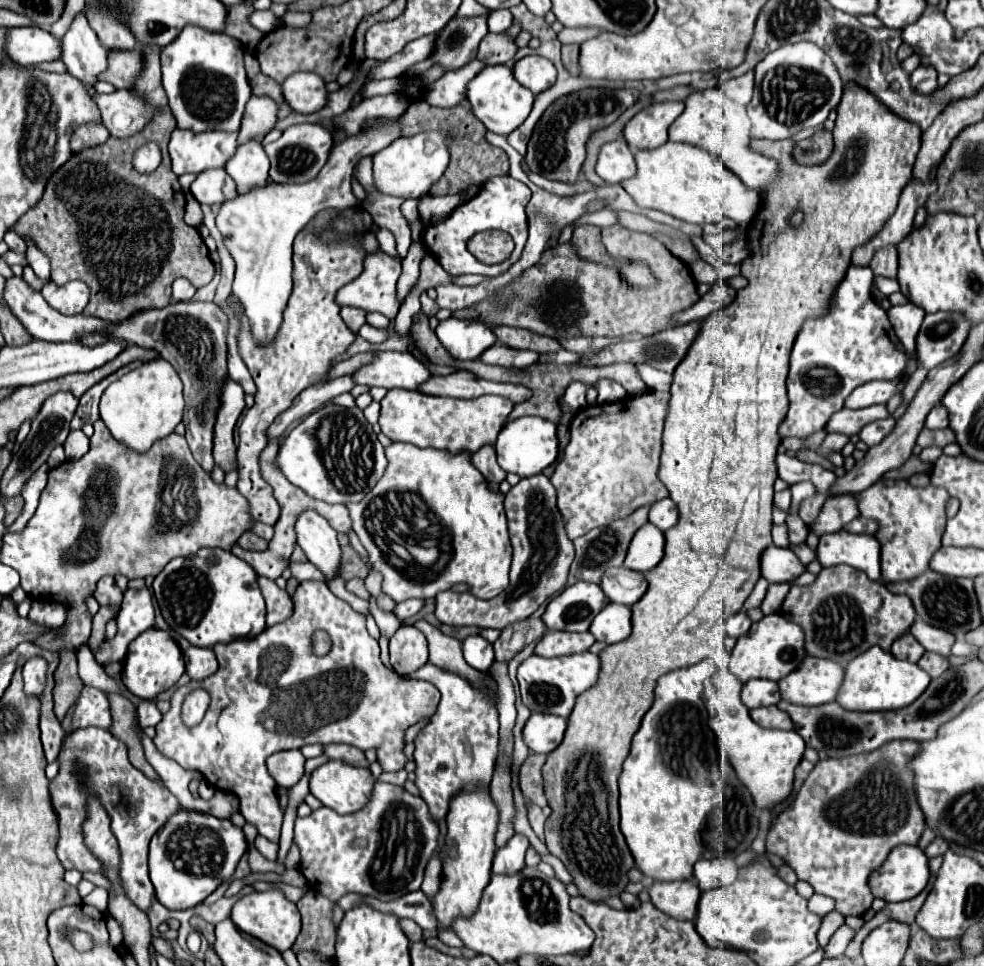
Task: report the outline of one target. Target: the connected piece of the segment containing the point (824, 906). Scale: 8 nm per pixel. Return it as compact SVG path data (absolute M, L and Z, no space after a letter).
M815 893L815 895L809 899L807 907L809 907L809 911L813 911L815 915L827 915L827 913L831 913L831 911L833 911L835 901L833 901L831 897L817 895L817 893Z

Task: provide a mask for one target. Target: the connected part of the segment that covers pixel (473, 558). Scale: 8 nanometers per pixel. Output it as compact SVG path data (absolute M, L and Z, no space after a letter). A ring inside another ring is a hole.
M391 443L385 449L385 455L389 465L375 489L369 491L369 495L361 503L347 505L353 519L353 531L365 547L371 567L383 575L383 591L391 595L397 603L413 597L429 599L441 591L451 589L457 583L469 585L469 591L479 599L493 599L501 591L505 591L509 587L509 567L513 549L507 533L503 495L499 491L489 489L483 475L473 467L471 453L461 451L453 455L443 449L421 449L413 443ZM391 489L397 489L397 493L413 493L411 497L415 501L415 507L423 515L427 515L427 529L431 529L431 535L435 535L435 547L441 551L433 569L425 569L423 581L413 581L405 573L395 569L365 529L365 509L373 501L373 497L383 497Z

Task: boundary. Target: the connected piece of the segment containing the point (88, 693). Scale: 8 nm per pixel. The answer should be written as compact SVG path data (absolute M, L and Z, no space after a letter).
M83 687L81 695L75 701L75 715L73 715L73 729L81 727L111 727L111 713L107 695L93 687Z

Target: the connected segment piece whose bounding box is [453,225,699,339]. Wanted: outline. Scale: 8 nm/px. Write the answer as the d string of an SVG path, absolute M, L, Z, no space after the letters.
M613 225L613 227L605 227L603 233L601 233L601 239L603 239L603 245L605 249L619 257L619 259L631 259L631 261L645 261L653 275L657 277L657 285L653 289L633 289L633 287L627 287L621 277L619 277L619 271L615 267L603 267L599 263L591 263L591 261L585 261L581 257L577 257L577 253L573 251L573 247L569 243L565 245L559 245L559 247L553 247L553 249L547 249L541 257L541 261L537 265L533 265L531 269L527 269L523 273L521 279L517 279L511 287L509 287L509 303L497 311L493 309L487 301L479 303L477 307L473 309L463 309L463 311L455 311L453 315L455 317L465 317L465 319L475 319L475 317L481 317L489 323L495 323L495 325L511 325L511 327L523 327L523 329L529 329L533 333L539 333L539 335L545 335L545 337L553 337L553 339L559 339L559 337L577 337L577 335L587 335L587 337L595 337L595 335L603 335L603 337L625 337L625 335L653 335L653 333L659 333L663 329L667 329L671 325L671 317L679 311L685 311L689 309L691 305L695 305L699 301L699 295L697 295L697 283L689 271L689 267L679 261L677 257L673 257L669 253L669 249L665 245L661 245L657 239L653 239L651 235L647 233L639 233L639 231L631 231L623 225Z

